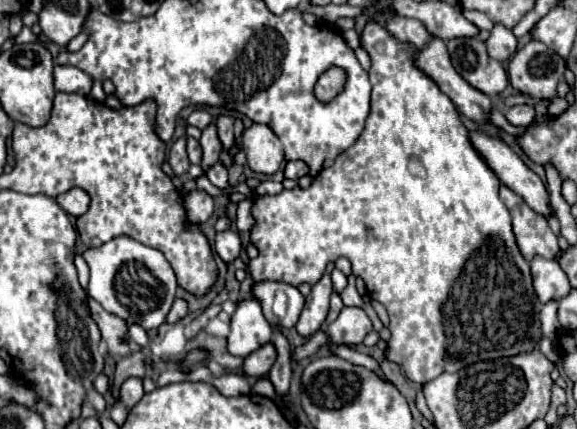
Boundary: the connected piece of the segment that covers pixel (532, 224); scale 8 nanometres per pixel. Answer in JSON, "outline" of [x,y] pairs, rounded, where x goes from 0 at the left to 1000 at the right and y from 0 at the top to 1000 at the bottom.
{"outline":[[[877,431],[867,436],[867,464],[887,501],[887,534],[901,576],[901,590],[912,608],[922,608],[929,594],[946,604],[964,604],[971,594],[967,552],[950,529],[950,515],[925,497],[901,455],[894,455]]]}

